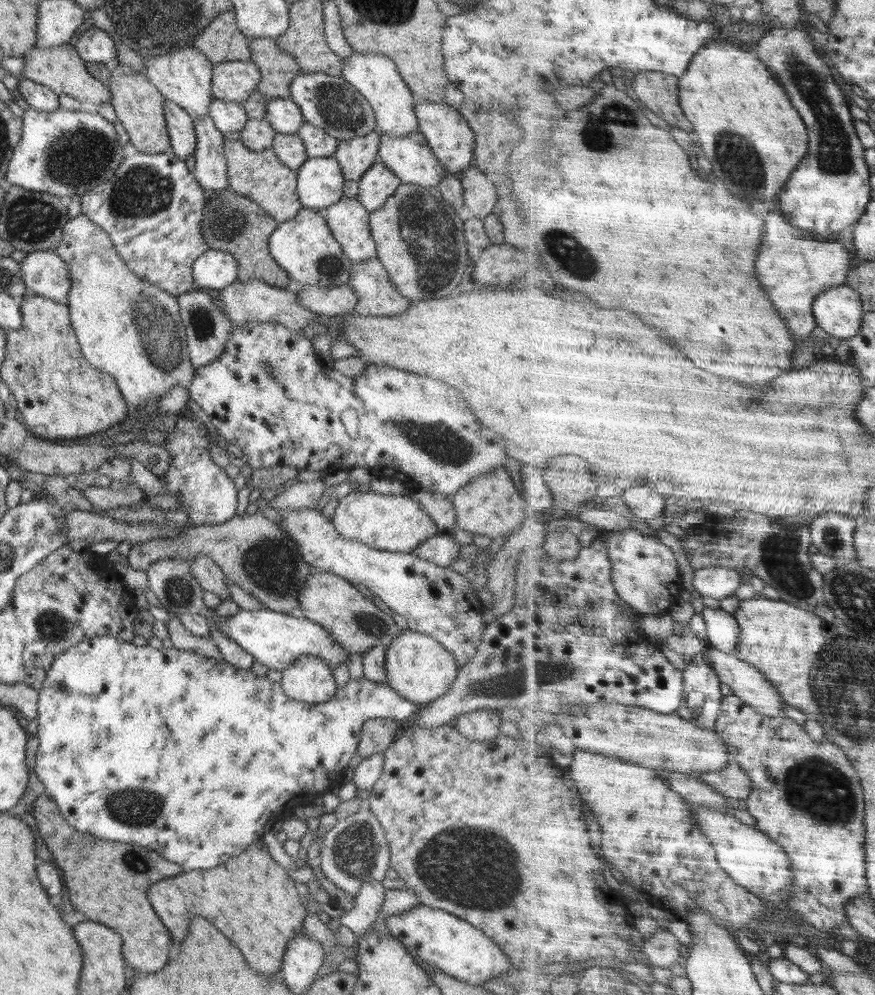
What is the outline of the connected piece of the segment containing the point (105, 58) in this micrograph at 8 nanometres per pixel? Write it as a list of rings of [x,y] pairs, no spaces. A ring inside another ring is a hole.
[[[86,25],[79,33],[74,46],[82,61],[114,64],[116,46],[108,33],[97,27]]]

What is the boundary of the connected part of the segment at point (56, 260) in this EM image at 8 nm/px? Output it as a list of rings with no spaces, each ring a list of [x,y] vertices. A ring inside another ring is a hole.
[[[55,251],[28,252],[20,262],[20,274],[30,294],[68,304],[70,271]]]

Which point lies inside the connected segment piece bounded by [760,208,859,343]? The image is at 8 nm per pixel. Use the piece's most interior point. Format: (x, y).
(796, 272)

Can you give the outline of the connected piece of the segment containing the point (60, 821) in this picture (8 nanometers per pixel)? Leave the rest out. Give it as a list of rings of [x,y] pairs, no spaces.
[[[45,794],[34,800],[34,817],[40,836],[54,854],[56,866],[62,870],[64,880],[68,880],[64,886],[68,888],[72,906],[84,912],[90,920],[108,924],[122,936],[124,960],[138,973],[163,970],[174,952],[174,946],[170,948],[170,944],[173,944],[172,936],[154,914],[146,890],[160,880],[178,876],[184,872],[183,868],[148,848],[131,843],[112,844],[112,841],[76,831],[62,817],[56,802]]]

